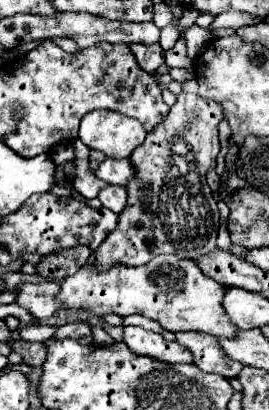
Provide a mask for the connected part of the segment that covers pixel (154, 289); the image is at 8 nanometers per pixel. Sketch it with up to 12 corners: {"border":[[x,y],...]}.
{"border":[[194,260],[88,264],[70,314],[142,314],[170,332],[234,336],[224,286]]}

